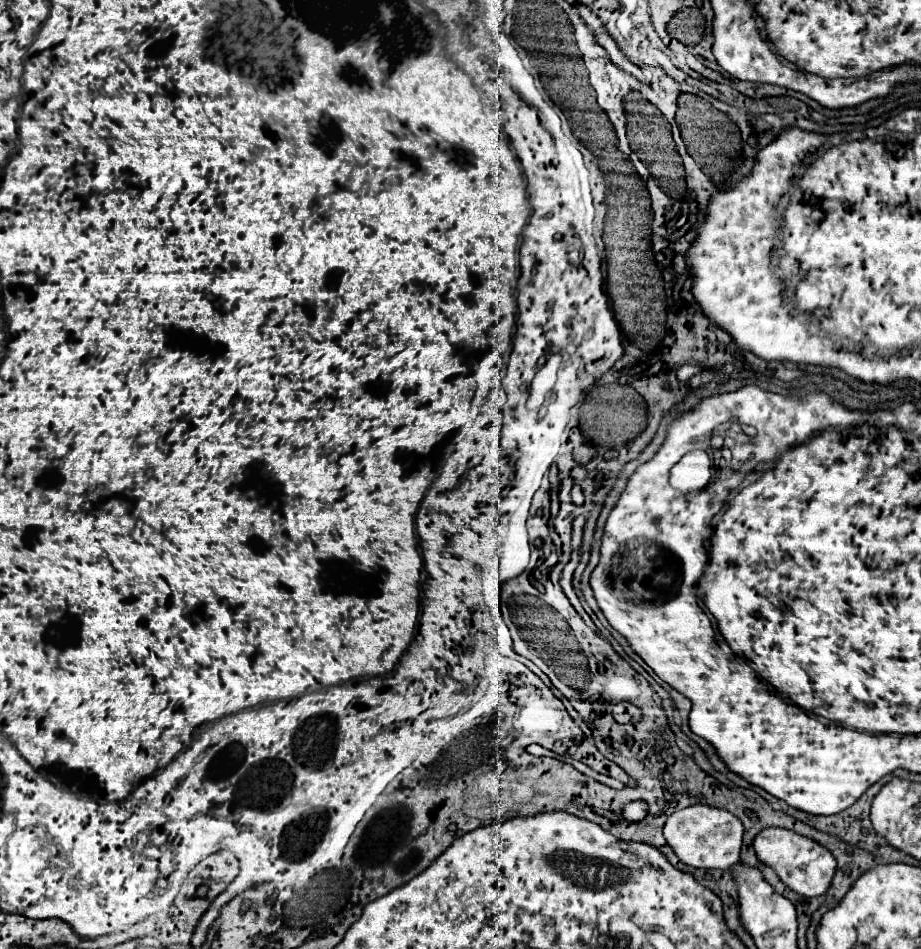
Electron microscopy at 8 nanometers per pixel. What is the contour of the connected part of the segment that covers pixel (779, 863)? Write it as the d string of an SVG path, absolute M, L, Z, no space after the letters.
M763 828L753 840L753 848L755 848L757 858L765 866L773 868L775 874L781 878L781 882L801 896L807 896L807 898L821 896L831 886L837 862L827 848L823 848L811 838L805 838L785 828Z

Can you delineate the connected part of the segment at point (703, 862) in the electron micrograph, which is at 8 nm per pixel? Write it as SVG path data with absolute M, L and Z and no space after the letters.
M695 804L675 810L665 822L663 836L683 864L693 868L731 868L740 857L743 824L727 810Z

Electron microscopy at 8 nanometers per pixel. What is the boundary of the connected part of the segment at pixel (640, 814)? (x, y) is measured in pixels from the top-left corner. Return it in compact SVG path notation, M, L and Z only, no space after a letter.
M643 800L629 802L629 804L623 806L621 814L627 822L641 822L647 816L647 802L643 802Z

